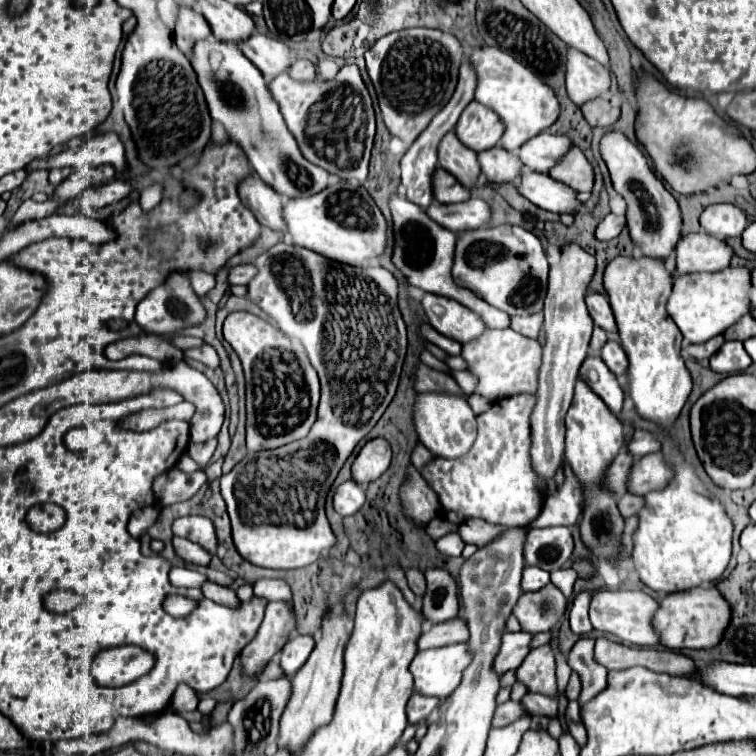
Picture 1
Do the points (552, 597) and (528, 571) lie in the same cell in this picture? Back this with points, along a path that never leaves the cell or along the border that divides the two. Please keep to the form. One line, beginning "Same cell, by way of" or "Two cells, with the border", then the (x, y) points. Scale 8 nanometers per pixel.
Two cells, with the border (522, 593), (536, 592), (537, 590), (541, 590), (541, 588), (545, 587), (550, 581)

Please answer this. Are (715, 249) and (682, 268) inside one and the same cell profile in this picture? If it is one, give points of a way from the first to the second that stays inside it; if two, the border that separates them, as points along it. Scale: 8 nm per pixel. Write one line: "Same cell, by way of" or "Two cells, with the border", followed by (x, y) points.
Same cell, by way of (698, 263)

